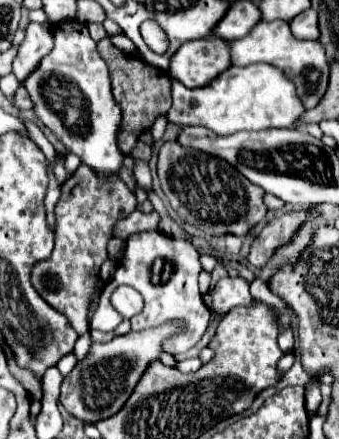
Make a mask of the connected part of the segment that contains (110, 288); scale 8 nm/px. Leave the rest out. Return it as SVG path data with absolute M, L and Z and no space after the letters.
M150 230L150 232L138 232L132 234L126 240L126 250L122 254L122 258L116 262L116 272L112 276L112 280L108 280L108 284L102 290L100 296L100 306L96 310L96 314L92 316L92 330L100 330L100 332L112 332L124 318L114 312L112 304L110 304L110 294L126 284L132 286L134 290L138 290L144 298L144 310L136 316L132 316L132 330L140 332L146 328L156 328L162 326L166 322L176 322L180 324L180 330L176 330L172 336L162 340L162 350L178 356L186 350L190 350L206 332L208 322L210 322L210 310L208 306L204 306L200 288L198 288L198 274L202 270L200 266L200 254L194 246L182 242L182 240L174 240L164 236L158 230Z

